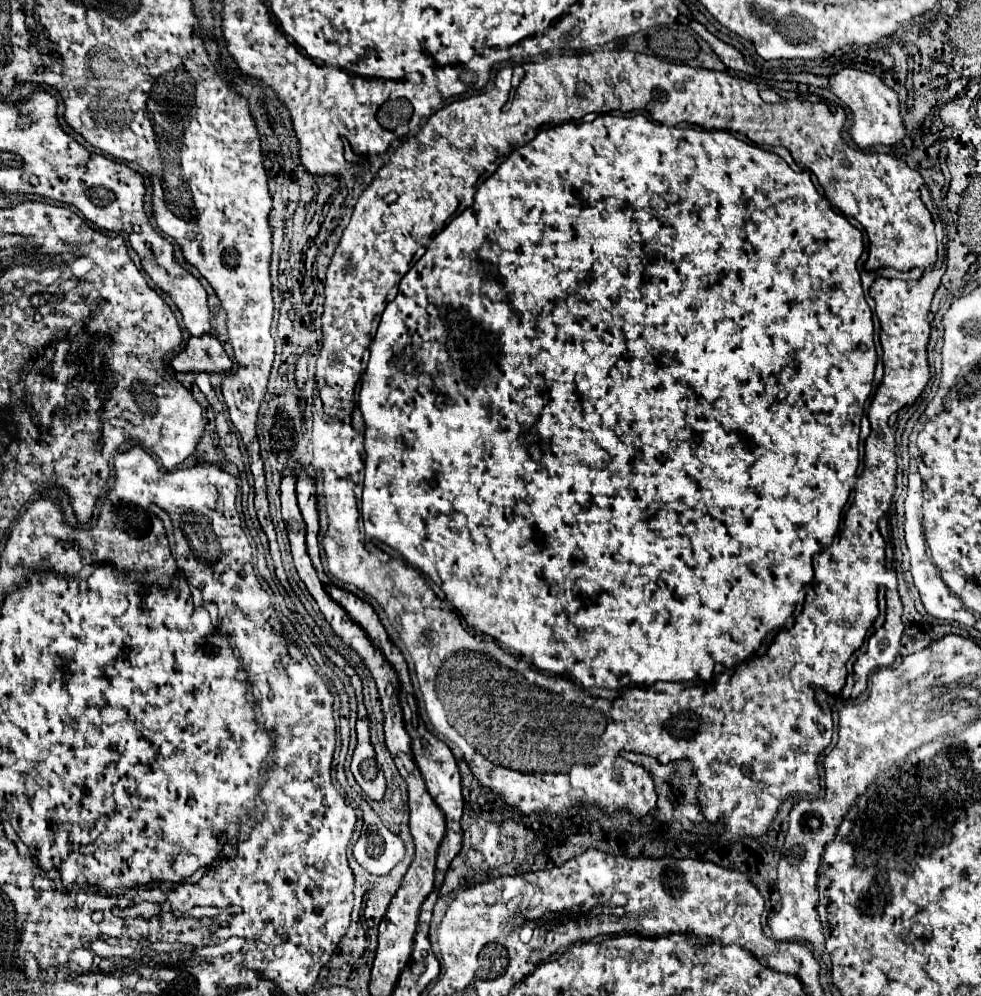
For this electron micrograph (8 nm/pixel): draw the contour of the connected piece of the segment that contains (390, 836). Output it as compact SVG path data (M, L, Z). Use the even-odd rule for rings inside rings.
M367 802L363 810L363 828L357 844L353 846L355 860L371 874L385 876L389 874L405 856L405 844L389 828L383 826L379 816L371 810Z

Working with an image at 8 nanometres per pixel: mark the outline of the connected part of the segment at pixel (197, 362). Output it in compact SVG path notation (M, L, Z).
M205 334L201 338L189 338L187 348L171 360L171 366L177 372L207 372L207 374L223 374L229 372L233 362L225 354L221 342Z

